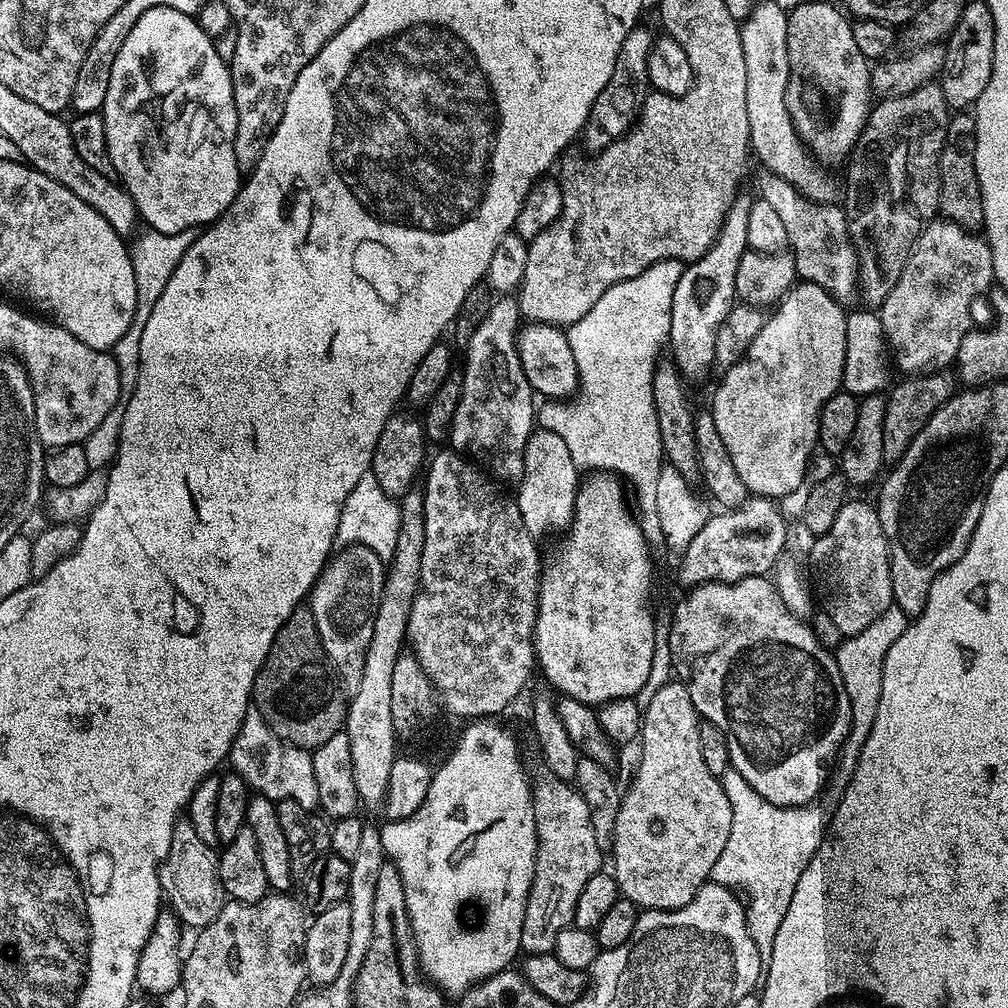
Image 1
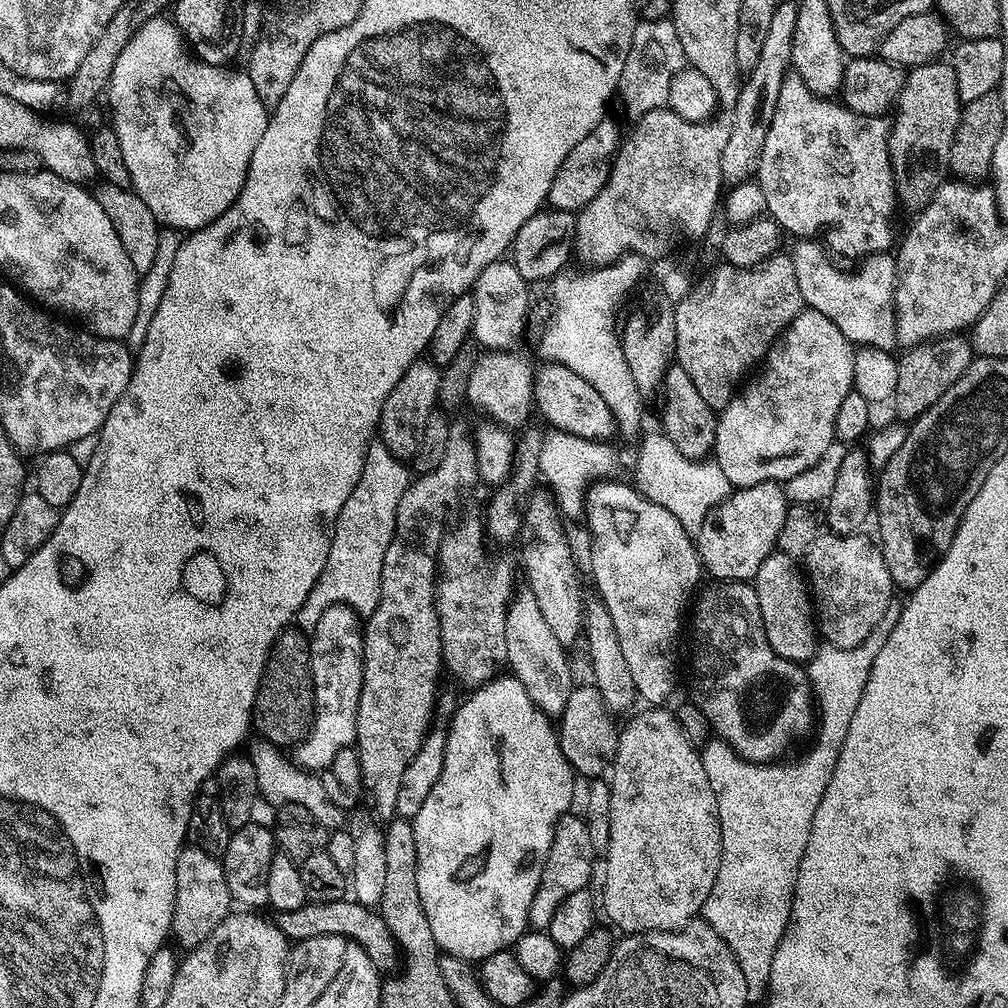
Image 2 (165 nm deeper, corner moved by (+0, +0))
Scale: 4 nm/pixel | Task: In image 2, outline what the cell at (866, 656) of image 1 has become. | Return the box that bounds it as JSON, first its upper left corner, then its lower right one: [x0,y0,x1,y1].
[700,599,901,1001]

